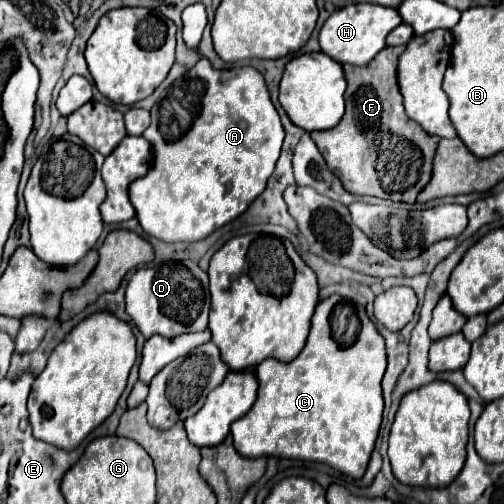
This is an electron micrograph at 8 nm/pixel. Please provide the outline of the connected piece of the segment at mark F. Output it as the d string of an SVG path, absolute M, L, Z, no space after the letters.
M385 47L373 57L371 65L345 65L345 115L333 129L313 131L311 139L347 191L415 203L419 191L431 179L439 137L425 133L405 115L403 97L397 85L397 61L403 51L405 47Z

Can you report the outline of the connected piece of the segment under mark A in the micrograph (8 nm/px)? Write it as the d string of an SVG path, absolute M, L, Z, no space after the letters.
M201 59L195 67L195 73L207 81L207 97L201 100L201 110L191 128L178 141L165 141L159 131L159 105L151 109L153 121L143 132L143 137L155 147L153 169L131 183L129 197L137 211L141 227L167 243L175 241L201 241L209 237L215 229L237 219L255 197L259 197L271 177L275 163L281 153L281 143L285 137L279 113L275 111L269 89L263 81L263 75L253 67L233 67L231 71L217 71L207 59Z

